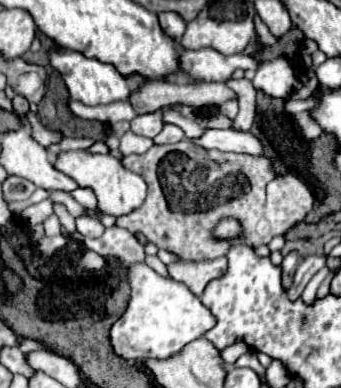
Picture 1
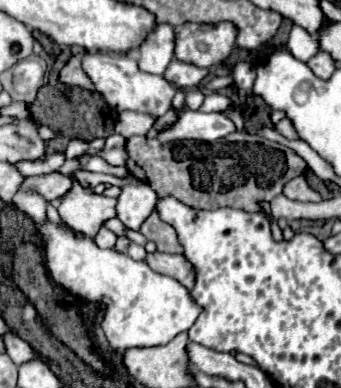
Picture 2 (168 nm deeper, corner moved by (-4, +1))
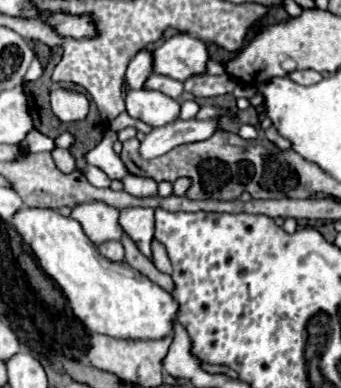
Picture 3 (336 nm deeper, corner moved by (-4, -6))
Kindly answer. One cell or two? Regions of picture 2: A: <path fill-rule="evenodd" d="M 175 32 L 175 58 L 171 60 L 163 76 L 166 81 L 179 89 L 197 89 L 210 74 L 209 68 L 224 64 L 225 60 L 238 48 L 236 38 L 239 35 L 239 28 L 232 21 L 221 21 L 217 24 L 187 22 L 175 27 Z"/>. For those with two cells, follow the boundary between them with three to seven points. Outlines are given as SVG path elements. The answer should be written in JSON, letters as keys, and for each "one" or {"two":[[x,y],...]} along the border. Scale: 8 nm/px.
{"A":{"two":[[175,56],[177,59],[182,59],[208,69]]}}

